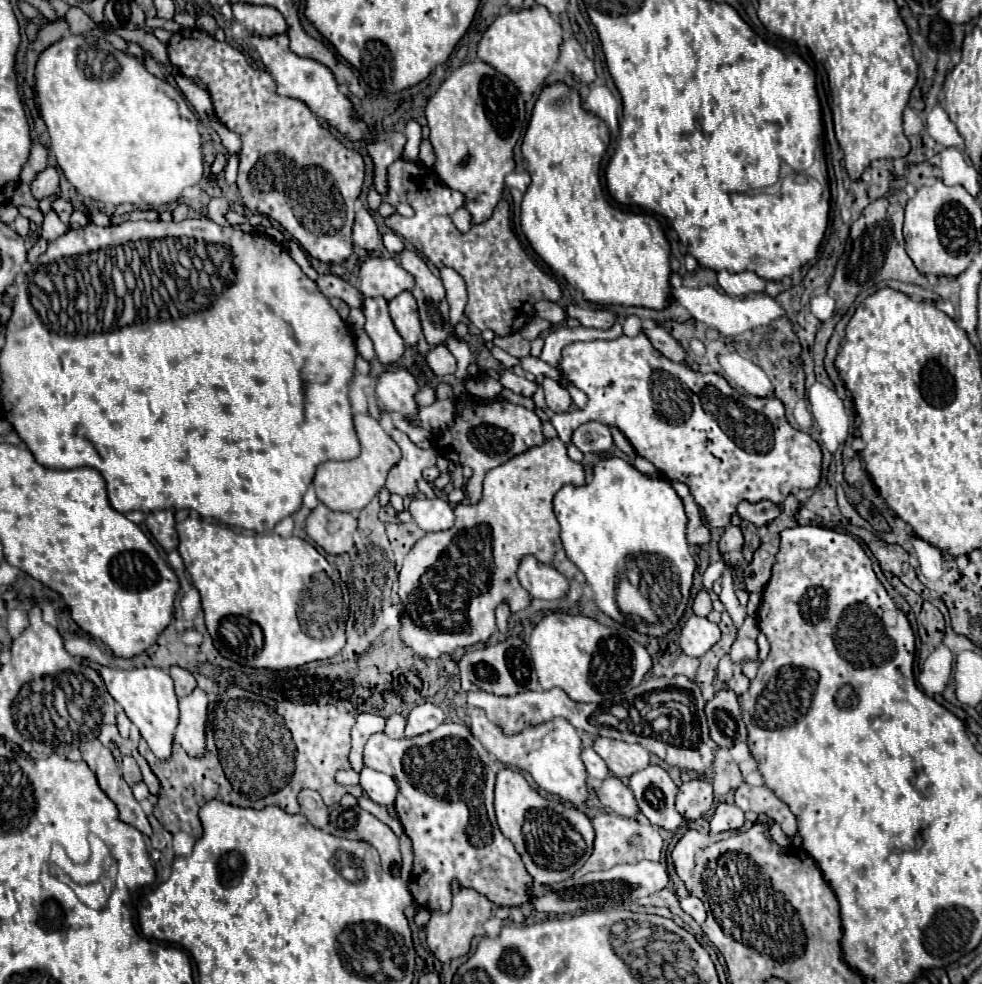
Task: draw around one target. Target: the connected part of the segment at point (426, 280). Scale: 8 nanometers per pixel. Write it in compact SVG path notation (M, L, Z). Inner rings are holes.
M401 252L401 266L415 278L413 296L417 300L421 326L425 340L431 346L447 344L449 338L457 338L455 326L449 320L449 302L445 298L445 288L439 276L435 276L429 266L415 252Z

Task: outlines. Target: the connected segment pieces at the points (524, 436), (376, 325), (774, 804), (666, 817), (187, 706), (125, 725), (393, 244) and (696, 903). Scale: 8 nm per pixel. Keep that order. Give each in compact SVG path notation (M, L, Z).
M461 396L457 404L455 422L449 430L439 434L435 438L435 446L439 454L443 454L447 460L469 466L473 470L473 476L469 478L465 492L471 500L471 504L477 504L481 500L483 492L483 478L491 468L497 468L511 460L513 456L533 448L541 446L545 442L541 420L533 410L527 410L523 406L511 404L503 398L495 398L491 402L477 402L473 396Z
M363 298L363 314L367 318L365 332L373 340L381 364L397 364L405 352L405 344L389 318L387 302L383 298Z
M741 784L735 792L735 804L743 810L743 812L757 812L757 814L765 814L769 818L773 818L783 832L793 838L797 834L797 820L793 816L793 812L789 810L789 806L785 802L781 802L769 788L761 786L749 786L749 784Z
M647 766L641 772L631 776L629 788L633 790L641 812L649 818L651 824L661 826L663 830L675 832L683 818L675 810L677 786L661 766Z
M195 688L189 696L179 698L181 722L175 742L185 748L193 758L205 756L205 724L207 724L207 694Z
M117 706L117 726L119 726L119 732L123 738L129 736L129 730L131 730L131 720L127 718L127 714L123 712L121 706Z
M387 232L387 234L383 236L383 244L385 244L385 248L387 248L389 254L399 254L399 252L403 250L403 240L401 240L401 236L397 236L397 234L393 234L393 232Z
M693 896L683 898L683 900L681 900L681 908L683 908L687 914L691 914L697 924L703 924L703 922L705 922L705 906L701 904L701 900L697 900L697 898L693 898Z

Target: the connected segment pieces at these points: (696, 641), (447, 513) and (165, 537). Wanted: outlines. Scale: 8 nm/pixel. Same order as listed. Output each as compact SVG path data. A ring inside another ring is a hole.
M691 616L681 630L679 646L681 650L691 658L701 658L713 644L717 644L721 638L721 630L717 624L709 622L707 618Z
M415 496L409 504L409 512L413 516L413 520L417 522L417 526L423 532L441 532L441 530L449 530L455 522L453 516L453 508L447 500L435 498L429 500L425 496Z
M159 510L159 512L151 512L147 514L145 520L151 536L165 552L171 552L177 548L179 540L177 540L177 530L175 530L175 514L173 510Z

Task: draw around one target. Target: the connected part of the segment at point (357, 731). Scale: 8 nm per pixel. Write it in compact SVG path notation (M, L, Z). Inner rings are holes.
M361 714L357 716L357 722L351 730L351 750L349 762L355 772L361 772L363 768L363 746L369 740L371 734L385 730L385 718L375 714Z

